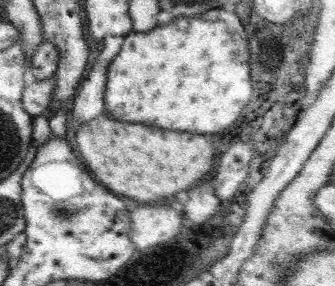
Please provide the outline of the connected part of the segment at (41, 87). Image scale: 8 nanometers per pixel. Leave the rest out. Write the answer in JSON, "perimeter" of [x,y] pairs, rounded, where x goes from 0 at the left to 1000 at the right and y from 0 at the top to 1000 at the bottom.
{"perimeter":[[[90,234],[72,262],[72,308],[66,325],[66,364],[75,392],[104,409],[140,399],[152,360],[152,329],[164,301],[164,262],[146,276],[113,280],[90,255]]]}

